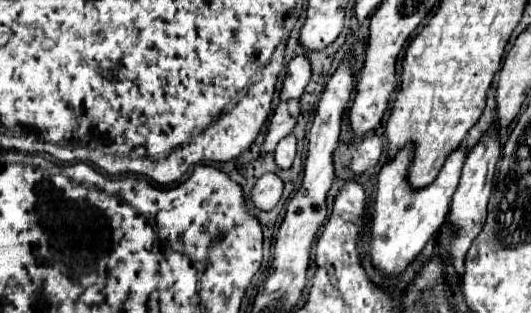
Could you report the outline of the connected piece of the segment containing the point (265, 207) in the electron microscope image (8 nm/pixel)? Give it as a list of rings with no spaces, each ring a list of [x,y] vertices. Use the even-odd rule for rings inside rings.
[[[266,173],[262,175],[252,193],[250,193],[250,201],[254,203],[256,209],[260,211],[270,211],[282,197],[282,189],[284,189],[284,183],[280,177],[276,177],[274,173]]]

